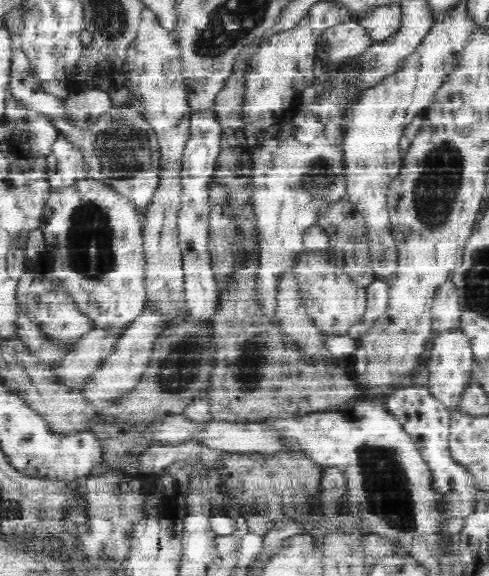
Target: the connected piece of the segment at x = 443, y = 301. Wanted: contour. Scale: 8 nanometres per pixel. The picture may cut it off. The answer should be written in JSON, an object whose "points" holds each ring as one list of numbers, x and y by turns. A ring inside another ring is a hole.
{"points":[[448,280,436,291,432,303,432,336,440,336,442,332,456,330,460,326,462,310,458,302,460,299,456,287,451,280]]}

